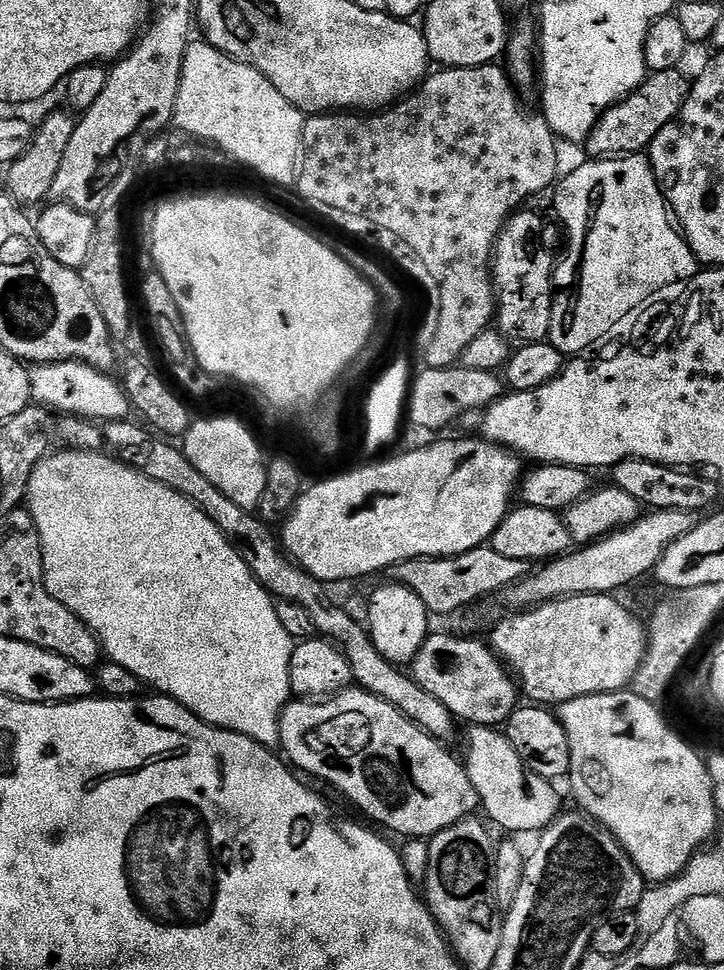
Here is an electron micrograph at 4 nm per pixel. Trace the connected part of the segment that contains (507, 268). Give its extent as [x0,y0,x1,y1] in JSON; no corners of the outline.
[491,206,562,344]

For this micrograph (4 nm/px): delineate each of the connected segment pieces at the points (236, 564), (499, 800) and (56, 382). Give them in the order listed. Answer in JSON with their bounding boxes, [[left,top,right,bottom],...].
[[26,450,294,746],[462,726,562,834],[31,360,126,418]]

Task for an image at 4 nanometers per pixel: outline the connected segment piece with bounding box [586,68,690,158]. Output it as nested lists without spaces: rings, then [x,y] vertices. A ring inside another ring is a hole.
[[[671,68],[661,72],[651,73],[640,85],[637,92],[632,92],[625,100],[620,100],[612,108],[606,111],[598,118],[592,132],[588,135],[586,149],[588,156],[592,158],[615,158],[618,156],[631,156],[640,154],[651,145],[652,140],[662,131],[671,120],[675,120],[676,115],[682,110],[684,100],[688,96],[690,87],[689,77],[683,76],[683,71]]]

